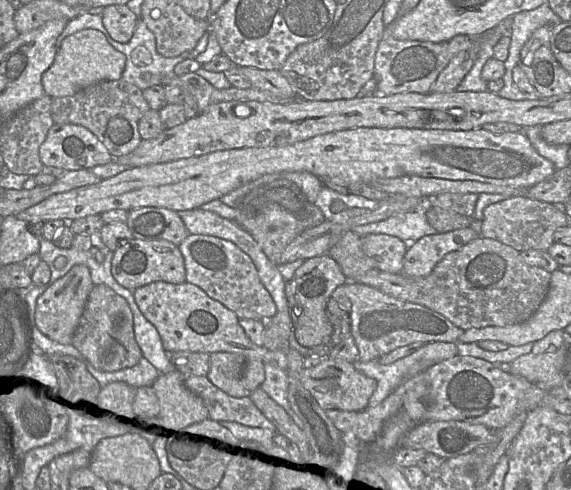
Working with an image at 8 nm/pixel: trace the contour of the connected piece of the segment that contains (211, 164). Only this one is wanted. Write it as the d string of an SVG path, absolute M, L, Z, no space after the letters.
M358 127L317 135L282 147L228 149L198 157L127 168L99 183L52 195L18 213L16 217L27 223L58 219L68 223L115 209L131 211L141 207L163 207L175 212L186 211L220 199L263 175L279 172L309 172L337 185L418 175L528 189L555 171L553 163L537 152L524 132L495 134L482 127L468 131Z

